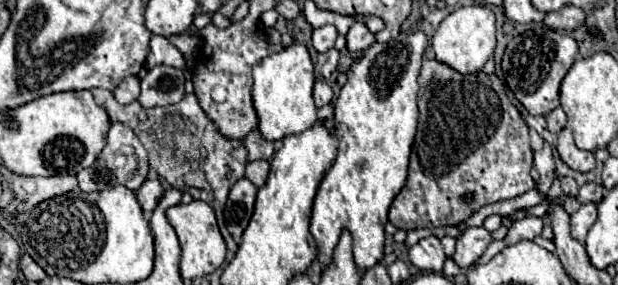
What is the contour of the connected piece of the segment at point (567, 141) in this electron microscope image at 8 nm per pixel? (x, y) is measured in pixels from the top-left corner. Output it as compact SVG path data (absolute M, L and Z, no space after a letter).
M565 126L559 134L559 140L557 140L557 152L561 156L561 160L573 168L573 170L579 170L579 172L589 172L595 168L595 154L593 152L587 152L587 150L579 150L573 142L573 132L569 126Z

